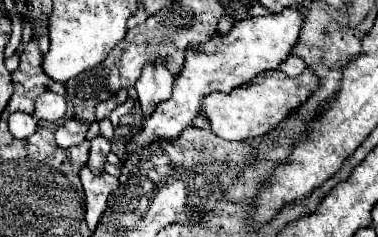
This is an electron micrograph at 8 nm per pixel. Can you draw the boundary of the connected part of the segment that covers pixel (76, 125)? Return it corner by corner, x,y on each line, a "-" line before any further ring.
67,120
63,122
57,130
55,130
55,140
61,148
69,148
69,146
75,146
75,144
81,144
85,140
85,134
87,134
87,128
85,124
81,124
79,120

